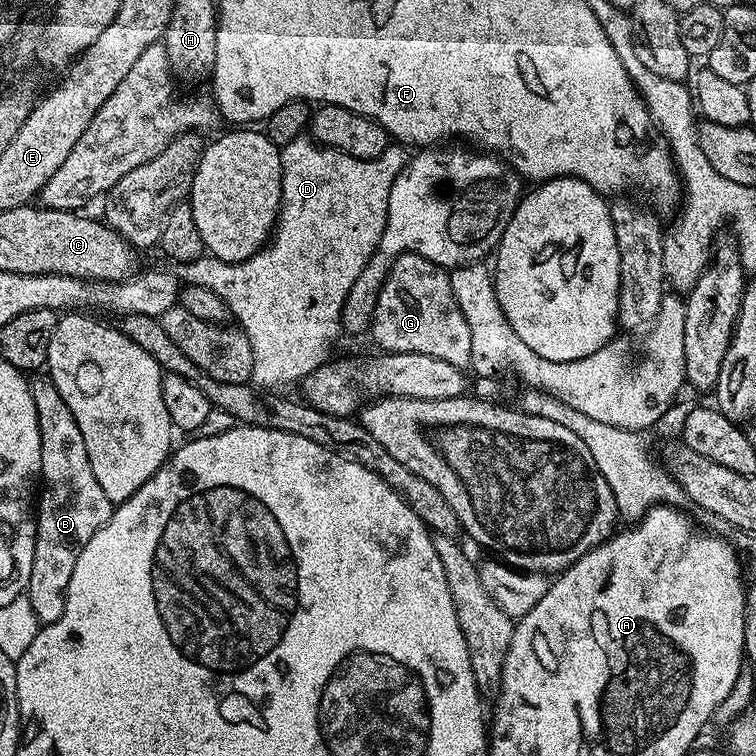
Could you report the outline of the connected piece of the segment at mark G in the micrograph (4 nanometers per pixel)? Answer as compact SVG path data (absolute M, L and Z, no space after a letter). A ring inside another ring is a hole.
M403 252L397 256L388 272L386 282L378 294L378 306L372 319L370 336L376 339L377 349L385 353L413 352L414 354L430 354L430 358L442 358L442 362L450 362L450 366L467 369L472 363L470 358L470 326L466 326L466 318L454 298L454 290L450 286L450 275L434 262L422 258L417 252Z

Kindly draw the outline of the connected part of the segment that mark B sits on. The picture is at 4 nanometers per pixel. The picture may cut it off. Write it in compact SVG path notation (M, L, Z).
M36 374L30 383L42 442L42 487L34 508L34 566L30 570L26 595L41 625L46 625L62 618L64 592L70 586L74 562L78 562L78 554L82 554L86 542L90 542L96 531L112 517L114 505L110 498L106 498L102 486L98 486L94 470L90 470L90 454L86 454L86 442L82 442L82 430L78 430L78 422L74 422L70 406L62 402L62 394L58 394L58 386L54 386L52 377Z

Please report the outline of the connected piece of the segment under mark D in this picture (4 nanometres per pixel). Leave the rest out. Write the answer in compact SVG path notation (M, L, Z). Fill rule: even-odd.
M307 135L299 136L294 142L283 145L280 148L280 161L282 162L282 202L280 203L280 215L277 219L275 229L270 237L270 242L265 244L259 252L255 252L250 258L246 258L241 264L227 264L218 259L217 256L205 254L198 257L197 260L190 264L183 265L182 280L184 284L197 284L198 286L206 286L206 290L214 290L214 294L218 294L218 298L222 298L222 302L226 302L229 313L236 316L235 323L240 331L248 335L250 342L250 350L254 354L254 362L252 363L251 383L257 389L261 390L280 390L283 384L292 384L303 381L314 370L318 370L333 355L332 343L336 340L336 335L341 335L342 306L346 302L346 294L350 294L350 286L354 286L354 278L358 278L358 274L362 274L362 270L366 266L366 262L376 252L376 247L380 245L382 238L382 230L386 226L386 218L388 217L388 199L390 198L390 190L394 186L394 182L398 178L398 174L408 163L409 153L404 153L405 149L400 146L389 146L377 160L363 160L362 158L354 158L345 152L339 152L333 148L325 148L323 144L316 143L315 140Z

